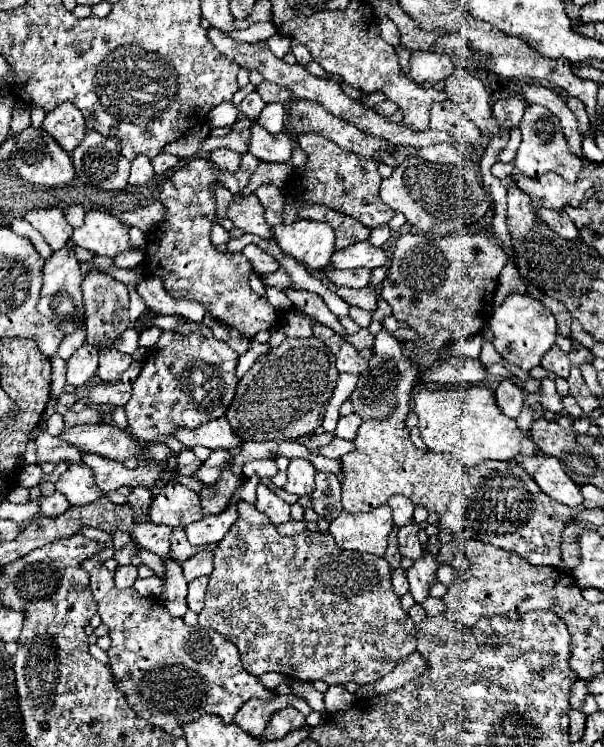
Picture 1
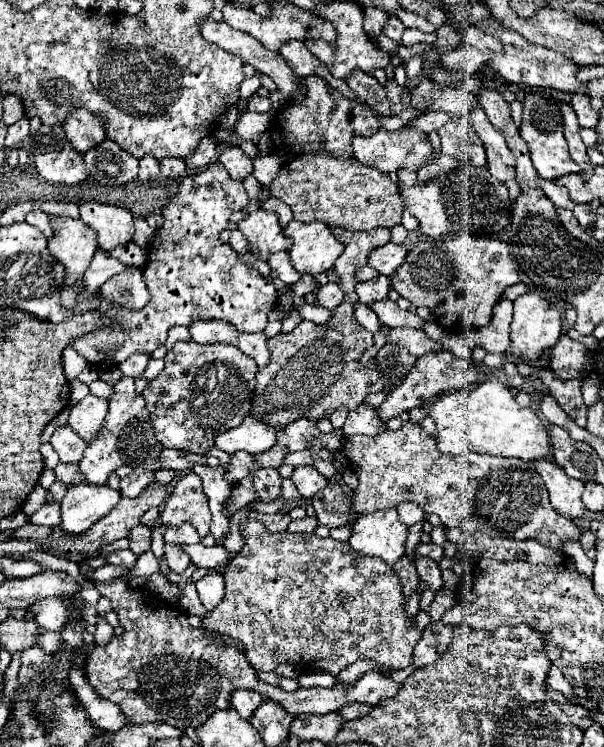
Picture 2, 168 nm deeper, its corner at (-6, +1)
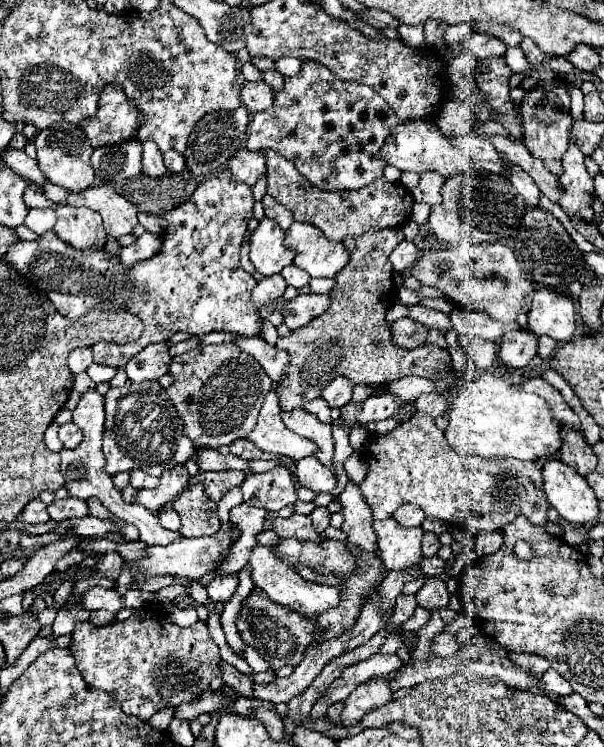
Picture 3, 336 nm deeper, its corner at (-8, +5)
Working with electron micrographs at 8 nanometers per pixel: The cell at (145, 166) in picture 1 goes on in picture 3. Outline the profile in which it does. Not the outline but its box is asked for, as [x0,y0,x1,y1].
[142,141,166,177]

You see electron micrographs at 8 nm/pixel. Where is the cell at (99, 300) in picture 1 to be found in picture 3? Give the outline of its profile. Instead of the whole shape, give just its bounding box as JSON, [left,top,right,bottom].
[120,233,162,267]

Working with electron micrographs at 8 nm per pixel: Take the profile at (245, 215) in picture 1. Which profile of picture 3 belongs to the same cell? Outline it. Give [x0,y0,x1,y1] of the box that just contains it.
[250,217,294,275]

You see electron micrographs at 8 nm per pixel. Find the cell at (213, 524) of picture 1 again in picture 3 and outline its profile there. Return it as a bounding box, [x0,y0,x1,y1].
[158,505,180,531]

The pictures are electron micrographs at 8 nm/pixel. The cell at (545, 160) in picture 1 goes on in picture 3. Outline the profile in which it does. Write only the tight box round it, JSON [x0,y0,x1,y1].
[522,85,572,175]

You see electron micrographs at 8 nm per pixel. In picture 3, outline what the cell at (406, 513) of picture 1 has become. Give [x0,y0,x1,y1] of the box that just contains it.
[394,503,426,527]

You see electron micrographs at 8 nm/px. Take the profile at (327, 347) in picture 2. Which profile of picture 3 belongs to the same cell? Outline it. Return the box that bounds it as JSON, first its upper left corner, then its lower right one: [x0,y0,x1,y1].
[274,227,436,411]

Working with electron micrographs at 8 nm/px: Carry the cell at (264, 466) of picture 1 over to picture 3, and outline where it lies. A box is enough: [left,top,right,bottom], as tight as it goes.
[242,467,296,511]

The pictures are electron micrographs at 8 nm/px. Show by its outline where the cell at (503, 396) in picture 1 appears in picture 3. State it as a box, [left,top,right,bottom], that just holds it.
[500,331,538,369]

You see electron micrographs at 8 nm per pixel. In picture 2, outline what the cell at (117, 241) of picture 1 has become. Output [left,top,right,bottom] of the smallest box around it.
[78,201,134,251]

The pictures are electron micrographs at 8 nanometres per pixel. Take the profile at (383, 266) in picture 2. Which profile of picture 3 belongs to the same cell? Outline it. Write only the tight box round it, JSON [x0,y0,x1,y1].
[390,241,418,273]

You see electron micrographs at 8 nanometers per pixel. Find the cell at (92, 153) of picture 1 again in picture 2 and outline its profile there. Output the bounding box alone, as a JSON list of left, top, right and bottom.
[84,139,138,187]

